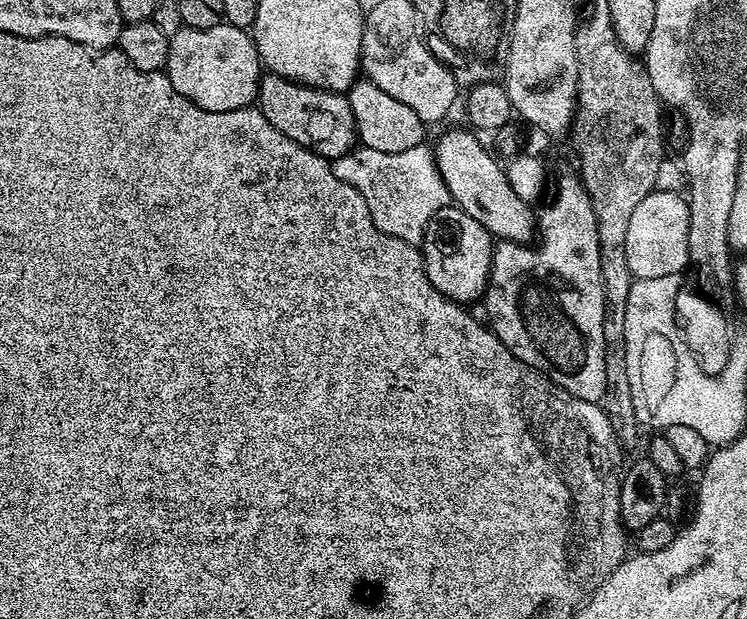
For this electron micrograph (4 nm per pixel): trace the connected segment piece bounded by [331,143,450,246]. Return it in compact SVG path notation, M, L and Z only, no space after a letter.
M427 143L402 150L398 154L386 154L382 150L357 146L331 161L331 165L334 174L338 174L342 182L354 186L354 190L366 198L374 226L378 226L382 234L402 238L402 242L423 245L430 218L434 218L438 210L449 207L446 182L442 182L442 174L436 165L436 153Z

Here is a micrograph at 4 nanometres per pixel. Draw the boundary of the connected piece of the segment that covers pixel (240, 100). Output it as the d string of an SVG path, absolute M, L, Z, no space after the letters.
M221 22L209 28L180 27L169 39L170 58L166 74L194 106L207 112L229 112L249 107L260 89L262 65L256 43L245 29Z

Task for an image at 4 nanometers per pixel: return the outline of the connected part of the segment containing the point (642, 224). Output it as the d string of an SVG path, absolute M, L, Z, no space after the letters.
M654 190L638 202L626 229L626 266L637 280L679 277L689 267L690 210L687 199L676 192Z

